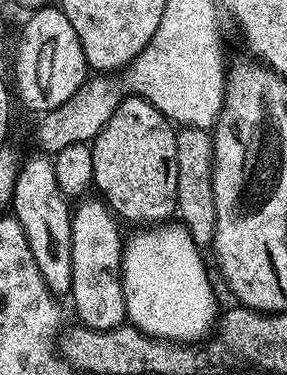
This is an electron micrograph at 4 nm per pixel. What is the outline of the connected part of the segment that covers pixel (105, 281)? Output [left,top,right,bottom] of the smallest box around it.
[69,198,127,331]

